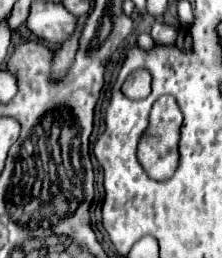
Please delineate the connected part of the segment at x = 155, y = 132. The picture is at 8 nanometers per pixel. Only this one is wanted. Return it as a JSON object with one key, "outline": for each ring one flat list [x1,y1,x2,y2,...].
{"outline":[[161,96,149,114,149,126,145,130,145,134,139,140,137,146,137,160,143,166,143,170,147,172,149,178,153,180,167,180,173,176,177,162,179,162,179,152,177,152,177,142,179,142,179,128,181,128,181,110,177,106,177,102,171,96]]}

